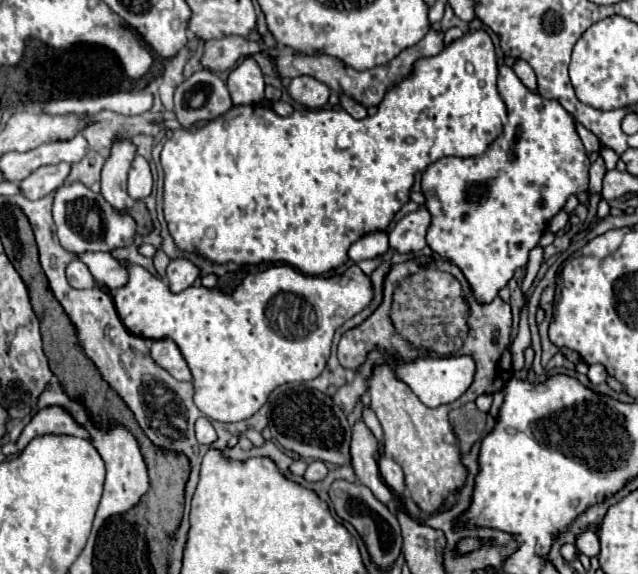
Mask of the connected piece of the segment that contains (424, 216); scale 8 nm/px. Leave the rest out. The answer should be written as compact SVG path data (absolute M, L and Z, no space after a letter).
M420 208L416 212L406 214L394 230L390 232L390 248L396 252L416 252L426 246L426 232L430 228L430 212L426 208Z

